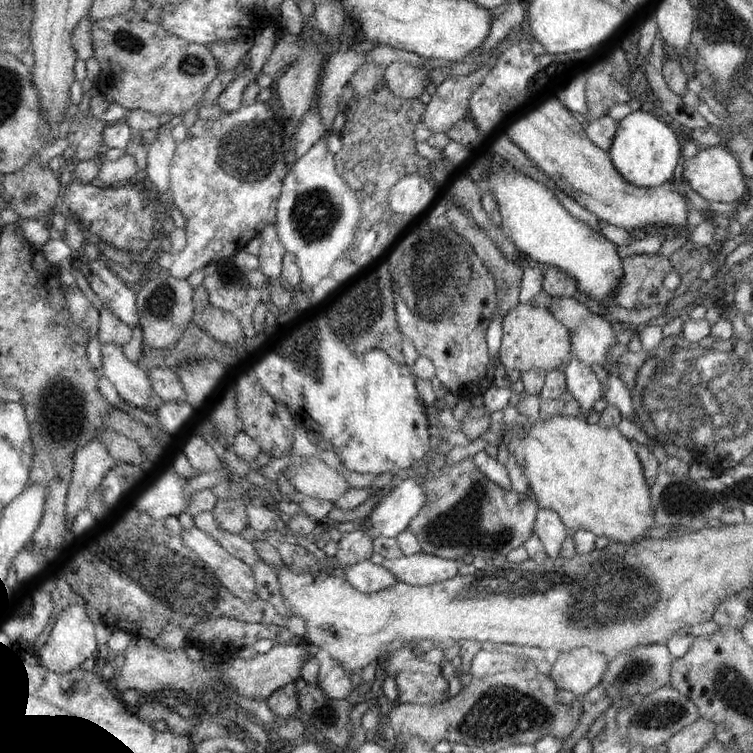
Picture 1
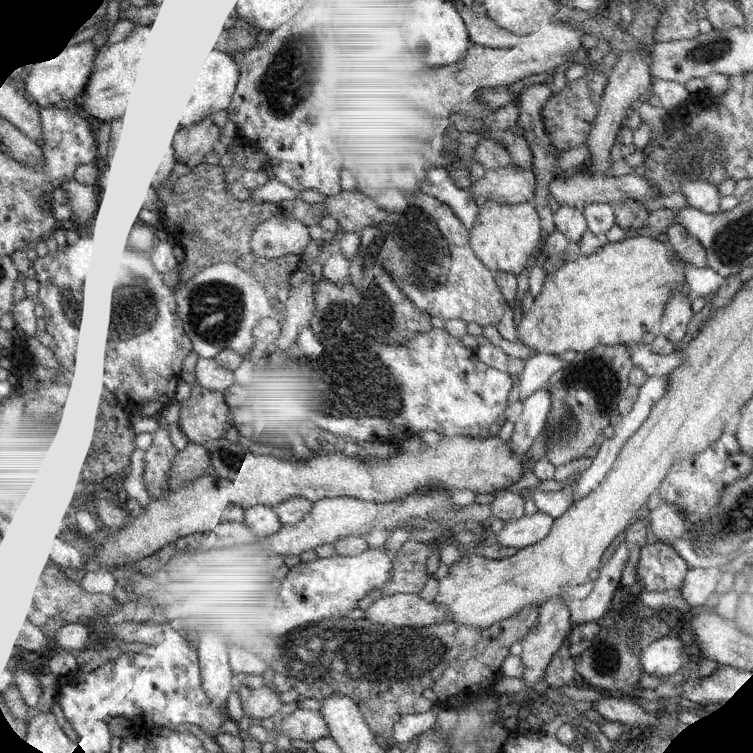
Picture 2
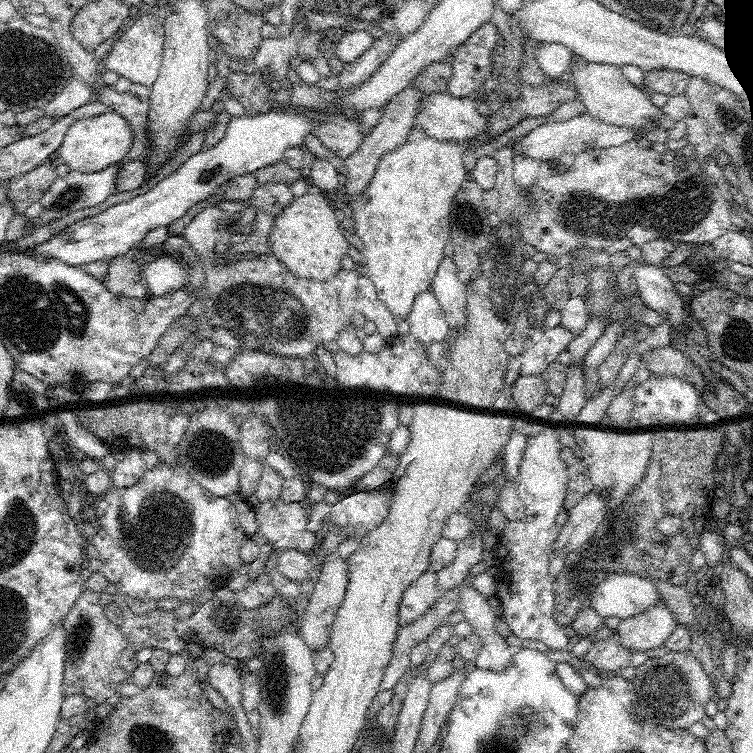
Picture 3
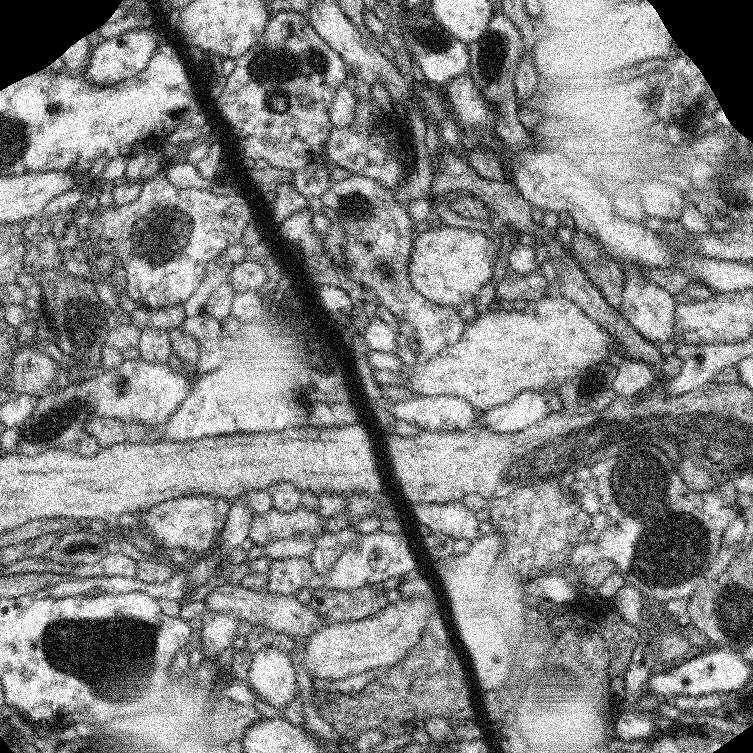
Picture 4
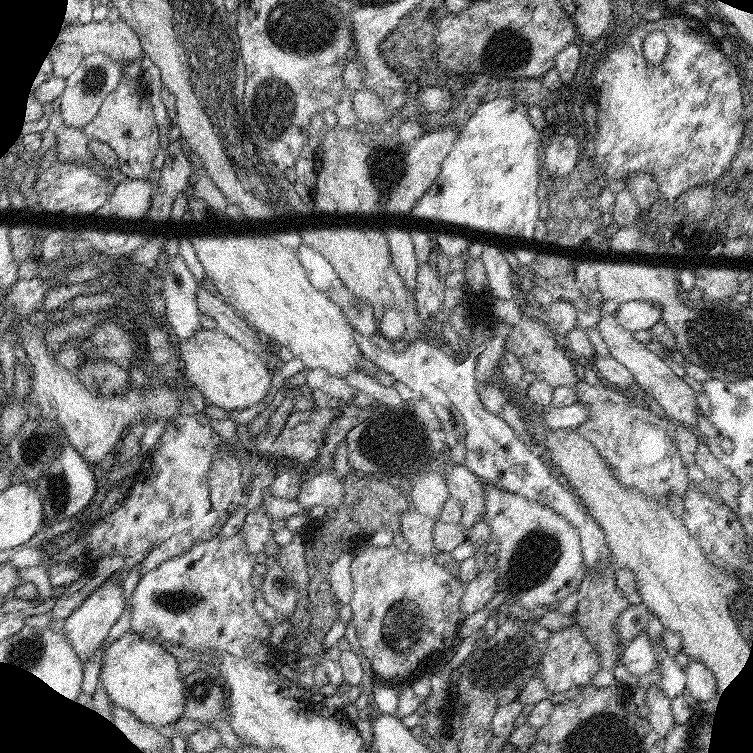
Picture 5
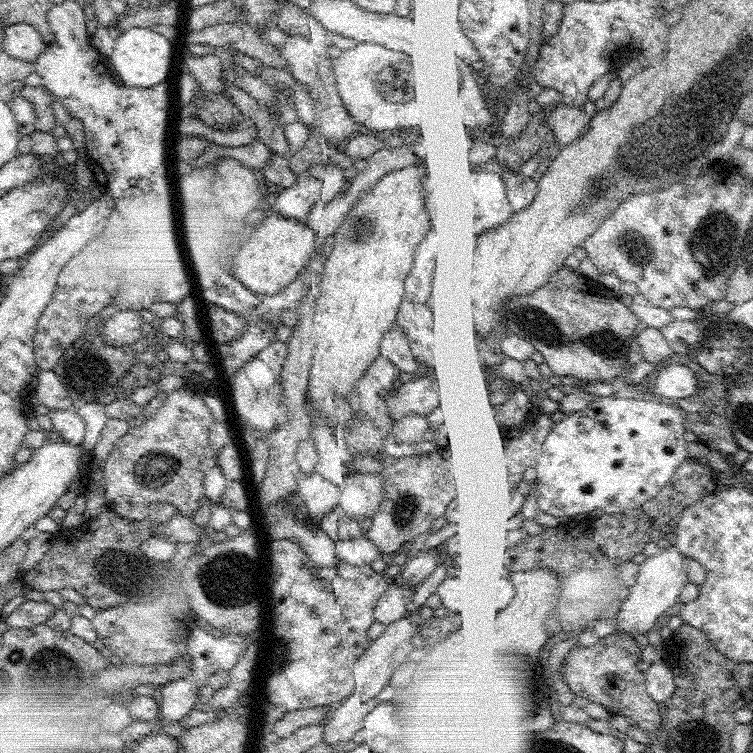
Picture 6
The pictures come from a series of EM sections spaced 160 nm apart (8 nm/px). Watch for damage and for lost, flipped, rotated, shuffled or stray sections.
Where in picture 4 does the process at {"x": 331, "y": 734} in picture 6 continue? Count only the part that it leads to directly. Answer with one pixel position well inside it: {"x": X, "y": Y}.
{"x": 287, "y": 614}

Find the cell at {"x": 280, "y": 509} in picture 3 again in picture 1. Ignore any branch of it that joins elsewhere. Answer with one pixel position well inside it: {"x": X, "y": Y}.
{"x": 227, "y": 292}

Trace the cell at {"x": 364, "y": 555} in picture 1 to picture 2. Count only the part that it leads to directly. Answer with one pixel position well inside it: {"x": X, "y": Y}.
{"x": 509, "y": 506}

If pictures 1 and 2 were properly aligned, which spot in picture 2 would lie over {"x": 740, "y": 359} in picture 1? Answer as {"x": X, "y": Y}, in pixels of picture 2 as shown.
{"x": 696, "y": 114}

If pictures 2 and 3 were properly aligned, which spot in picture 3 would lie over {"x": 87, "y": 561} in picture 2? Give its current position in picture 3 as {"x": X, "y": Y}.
{"x": 359, "y": 703}

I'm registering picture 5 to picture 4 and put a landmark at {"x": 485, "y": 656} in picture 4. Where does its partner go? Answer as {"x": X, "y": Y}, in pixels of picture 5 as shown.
{"x": 499, "y": 142}

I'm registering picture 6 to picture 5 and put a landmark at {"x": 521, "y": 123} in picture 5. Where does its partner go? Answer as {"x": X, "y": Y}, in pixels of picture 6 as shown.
{"x": 693, "y": 445}

